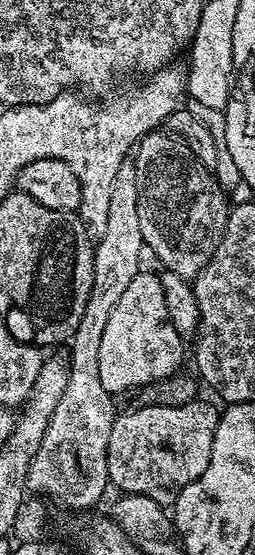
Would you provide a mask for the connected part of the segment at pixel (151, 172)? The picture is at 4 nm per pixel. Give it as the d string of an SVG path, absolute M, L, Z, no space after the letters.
M156 130L147 133L134 149L133 159L135 161L135 169L137 170L137 190L139 191L139 197L137 198L137 218L141 218L141 234L143 235L144 245L149 249L150 255L152 252L160 260L163 264L162 267L166 271L175 273L179 277L193 280L196 276L199 276L201 270L211 261L211 255L214 254L216 246L221 242L223 227L227 221L227 213L229 211L229 203L227 204L228 193L223 190L215 179L212 169L206 168L187 147L180 143L178 139L168 135L166 131Z

